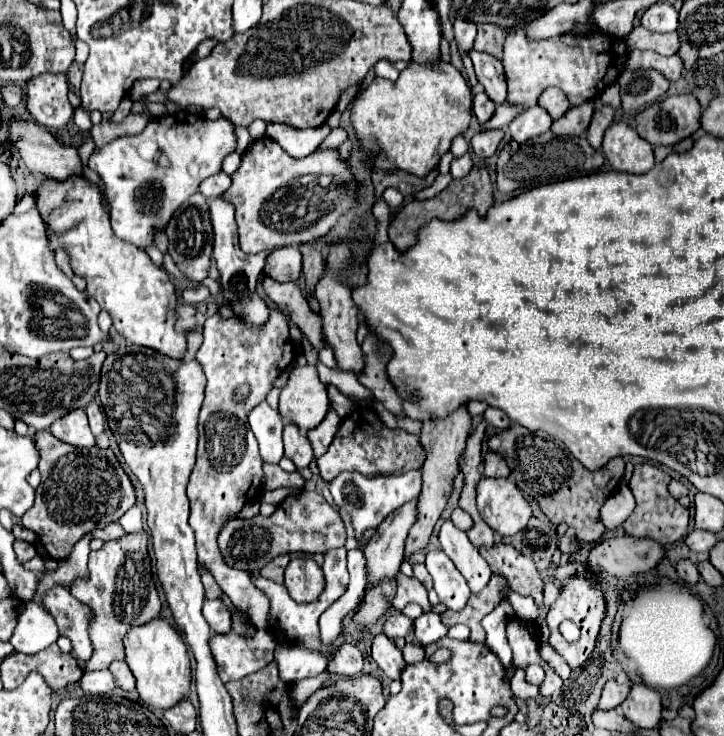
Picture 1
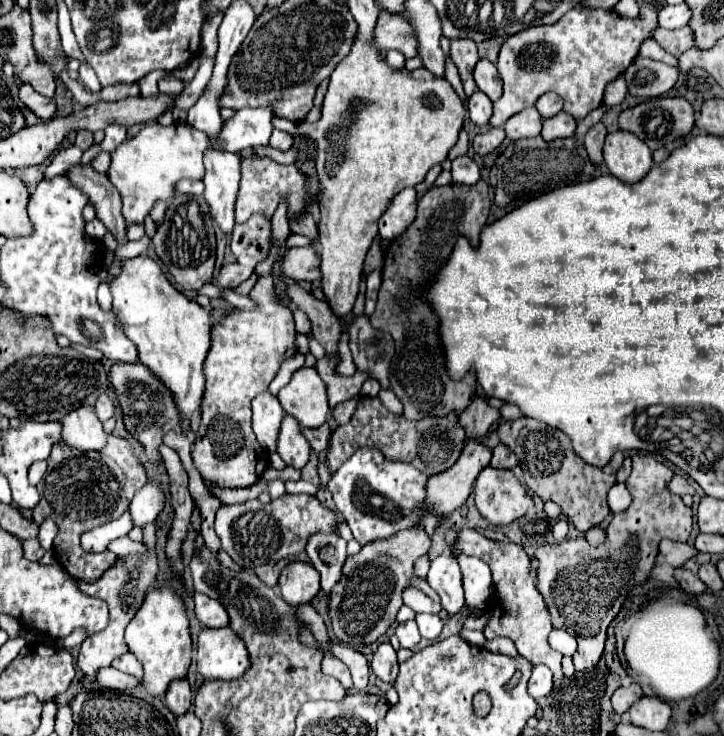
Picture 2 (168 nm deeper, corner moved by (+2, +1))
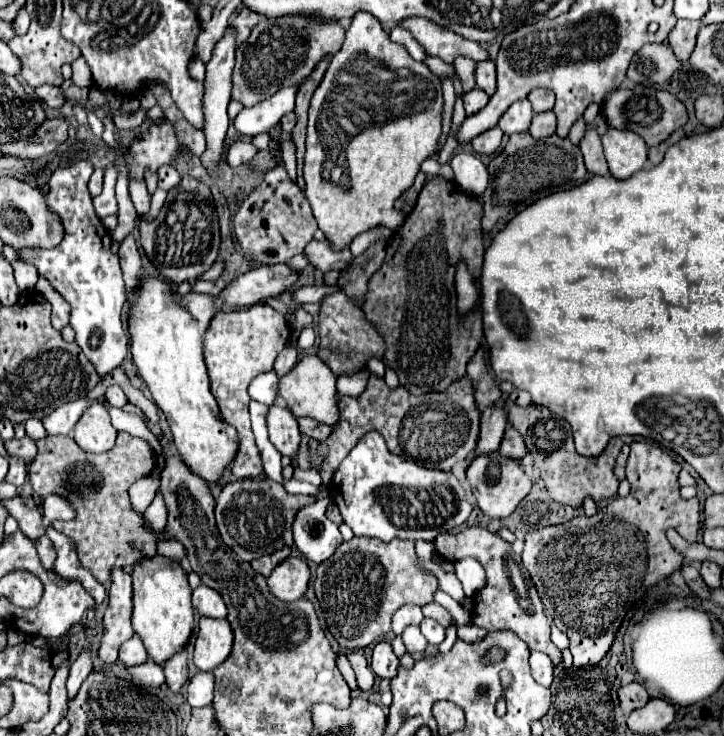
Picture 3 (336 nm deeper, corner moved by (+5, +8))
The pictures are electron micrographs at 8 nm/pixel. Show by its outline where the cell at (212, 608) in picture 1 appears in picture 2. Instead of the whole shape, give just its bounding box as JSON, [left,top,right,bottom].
[194,593,228,627]

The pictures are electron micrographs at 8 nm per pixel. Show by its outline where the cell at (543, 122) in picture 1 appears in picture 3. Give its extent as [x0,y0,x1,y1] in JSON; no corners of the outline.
[499,98,533,134]

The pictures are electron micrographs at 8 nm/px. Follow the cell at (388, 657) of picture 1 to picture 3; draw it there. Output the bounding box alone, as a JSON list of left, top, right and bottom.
[371,640,399,678]

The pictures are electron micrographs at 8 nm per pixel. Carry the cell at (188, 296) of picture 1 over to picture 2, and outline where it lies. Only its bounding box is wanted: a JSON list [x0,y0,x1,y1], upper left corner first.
[214,213,274,287]

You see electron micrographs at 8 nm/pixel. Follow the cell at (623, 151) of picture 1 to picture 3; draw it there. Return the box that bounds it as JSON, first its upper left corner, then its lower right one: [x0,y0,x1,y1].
[603,128,647,180]

